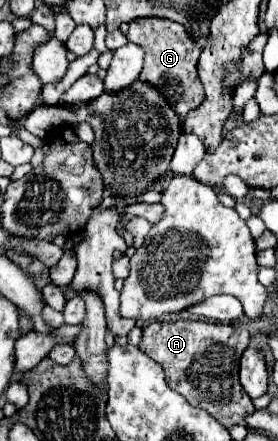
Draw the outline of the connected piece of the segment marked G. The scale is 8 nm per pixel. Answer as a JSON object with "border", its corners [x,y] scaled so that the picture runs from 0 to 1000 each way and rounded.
{"border":[[[511,39],[482,43],[460,66],[460,93],[504,102],[518,111],[518,156],[504,166],[504,184],[561,197],[590,224],[619,238],[647,274],[662,274],[662,261],[691,252],[691,243],[719,243],[734,229],[734,197],[712,184],[712,129],[727,116],[719,88],[698,88],[662,57],[626,52],[612,43],[568,43],[568,39]]]}

